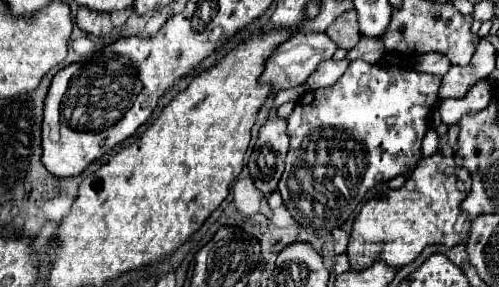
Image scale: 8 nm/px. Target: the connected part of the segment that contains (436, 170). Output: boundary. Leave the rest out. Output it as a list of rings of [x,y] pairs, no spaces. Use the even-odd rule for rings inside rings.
[[[441,153],[423,157],[401,189],[365,203],[353,223],[347,247],[351,269],[363,271],[377,261],[385,261],[391,267],[403,267],[413,263],[427,245],[453,247],[463,243],[471,231],[471,219],[461,209],[465,193],[457,189],[455,169],[453,157],[443,157]]]

